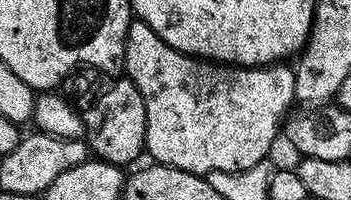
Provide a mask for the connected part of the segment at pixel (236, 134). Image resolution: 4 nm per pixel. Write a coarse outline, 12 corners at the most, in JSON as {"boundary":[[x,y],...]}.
{"boundary":[[146,22],[122,66],[153,162],[263,162],[296,101],[288,63],[225,67]]}

